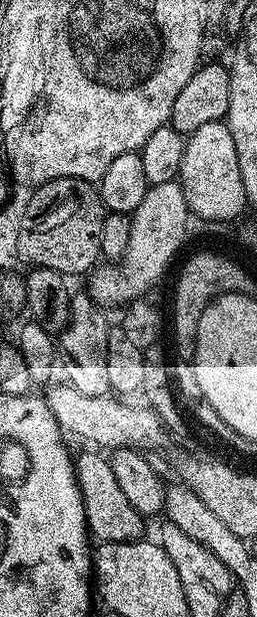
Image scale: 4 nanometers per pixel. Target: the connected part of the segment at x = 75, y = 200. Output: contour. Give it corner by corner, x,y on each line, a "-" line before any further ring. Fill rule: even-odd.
55,178
35,187
18,231
19,261
29,262
27,265
32,268
50,268
65,276
91,271
97,265
95,262
102,258
100,241
105,213
99,189
91,182

